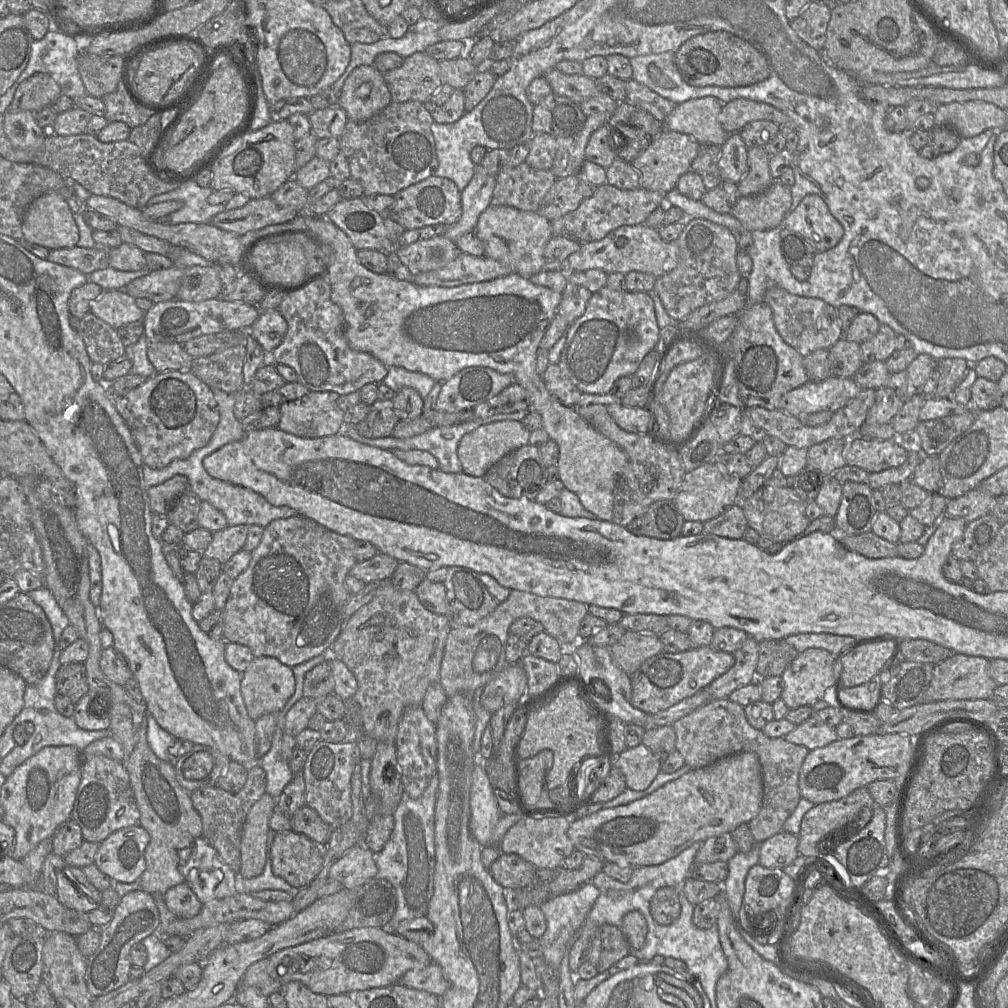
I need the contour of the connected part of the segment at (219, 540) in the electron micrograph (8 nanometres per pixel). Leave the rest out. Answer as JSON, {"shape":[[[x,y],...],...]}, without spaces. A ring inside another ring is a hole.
{"shape":[[[247,524],[227,526],[222,530],[213,532],[212,541],[203,556],[218,560],[221,564],[226,563],[237,552],[243,549],[249,532]]]}

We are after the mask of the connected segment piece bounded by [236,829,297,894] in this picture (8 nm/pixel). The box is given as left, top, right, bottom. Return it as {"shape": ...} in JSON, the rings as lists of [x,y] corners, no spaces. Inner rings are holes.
{"shape":[[[270,829],[267,836],[266,863],[263,872],[257,877],[246,879],[237,874],[236,890],[239,892],[258,892],[261,890],[282,890],[295,894],[297,889],[284,879],[274,875],[272,871],[271,846],[275,838],[275,831]]]}

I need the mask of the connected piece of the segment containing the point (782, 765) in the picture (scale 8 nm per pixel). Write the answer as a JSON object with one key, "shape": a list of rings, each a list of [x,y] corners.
{"shape":[[[728,698],[711,700],[672,724],[676,733],[676,750],[684,758],[684,765],[691,769],[708,766],[715,761],[740,752],[757,754],[763,783],[763,800],[759,813],[748,822],[757,842],[764,842],[781,832],[786,819],[793,813],[802,798],[798,779],[799,771],[809,749],[785,741],[784,737],[769,738],[753,728],[744,713],[744,707]]]}

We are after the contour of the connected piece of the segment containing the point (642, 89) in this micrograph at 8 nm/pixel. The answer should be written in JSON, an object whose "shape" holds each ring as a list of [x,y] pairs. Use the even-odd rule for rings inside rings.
{"shape":[[[630,79],[626,83],[626,99],[628,104],[650,113],[660,122],[676,108],[677,104],[653,92],[647,86]]]}

